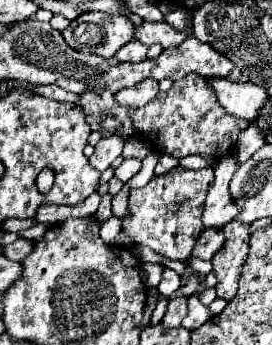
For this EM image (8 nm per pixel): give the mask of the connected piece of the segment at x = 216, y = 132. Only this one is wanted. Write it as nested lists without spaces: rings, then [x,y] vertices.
[[[195,73],[175,81],[167,93],[159,93],[145,107],[129,109],[129,115],[137,125],[137,132],[149,137],[155,151],[177,159],[187,155],[201,155],[205,159],[219,161],[235,149],[239,133],[249,125],[247,121],[227,115],[219,105],[209,81]]]

